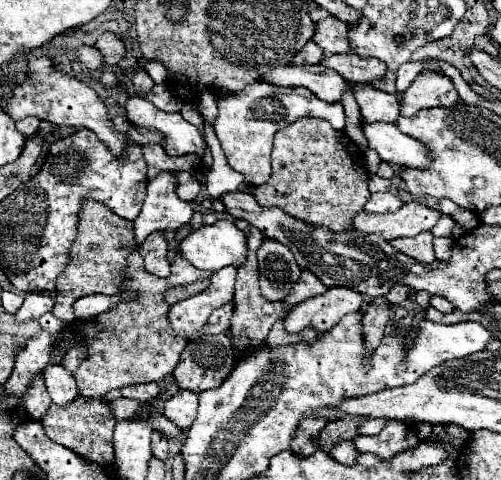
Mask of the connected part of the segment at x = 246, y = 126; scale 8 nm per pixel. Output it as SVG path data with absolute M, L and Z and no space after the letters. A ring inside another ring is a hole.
M258 81L248 85L242 93L234 93L218 99L218 117L214 129L230 167L242 173L248 185L258 187L266 183L266 179L270 177L270 151L272 151L274 133L284 129L292 121L300 119L302 115L322 117L330 121L334 129L340 131L344 129L346 123L346 115L340 103L326 103L302 87L278 87L278 85L268 85L266 81ZM254 115L262 115L262 117L256 119Z

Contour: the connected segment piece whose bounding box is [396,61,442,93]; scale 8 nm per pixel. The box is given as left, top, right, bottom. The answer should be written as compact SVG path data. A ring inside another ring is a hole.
M418 61L418 63L404 63L404 65L400 65L398 67L398 73L396 73L396 89L402 93L402 91L406 91L406 87L410 87L412 85L412 81L416 79L416 75L422 71L422 67L428 67L428 69L432 69L432 71L438 71L438 73L442 73L436 65L432 65L432 63L422 63L422 61Z

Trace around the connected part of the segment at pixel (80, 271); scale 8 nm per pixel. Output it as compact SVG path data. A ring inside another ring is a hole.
M86 201L82 205L82 217L78 225L78 239L72 245L70 265L58 277L56 305L52 315L62 321L72 321L72 303L84 295L118 295L126 283L126 257L138 249L134 223L114 215L102 203Z

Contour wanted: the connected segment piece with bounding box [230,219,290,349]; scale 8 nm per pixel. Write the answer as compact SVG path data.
M234 221L234 225L246 233L246 245L248 245L248 257L242 265L238 265L238 275L236 275L236 293L234 293L234 303L236 303L236 309L234 309L234 317L230 321L230 333L236 337L236 347L238 349L250 349L250 347L260 347L264 345L266 337L268 337L268 331L272 327L272 323L278 319L278 317L284 317L286 313L290 312L290 308L282 302L266 301L262 295L260 295L260 289L258 289L258 261L256 261L256 251L258 251L258 245L262 245L264 237L262 233L258 233L258 229L254 229L252 225L246 225L246 221Z

